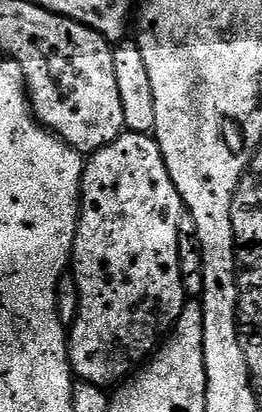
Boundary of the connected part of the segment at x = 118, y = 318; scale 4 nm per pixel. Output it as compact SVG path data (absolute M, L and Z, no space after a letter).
M125 131L114 142L87 157L84 166L84 176L80 179L80 224L76 228L76 241L72 247L70 261L70 275L76 280L76 289L80 295L76 321L68 332L68 360L72 363L72 370L76 380L85 380L94 386L108 390L119 385L125 378L131 377L155 353L168 333L176 327L176 319L182 314L186 303L186 293L182 286L180 273L180 215L185 215L184 199L178 194L174 182L170 178L170 170L166 170L166 162L160 153L155 139L142 132Z

